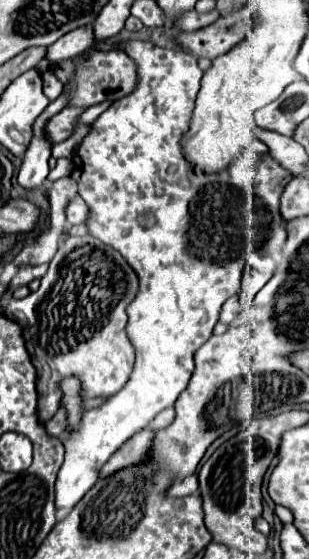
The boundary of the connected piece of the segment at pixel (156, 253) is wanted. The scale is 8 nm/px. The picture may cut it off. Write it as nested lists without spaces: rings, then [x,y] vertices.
[[[138,40],[124,42],[122,50],[138,64],[138,86],[130,96],[116,100],[116,104],[96,118],[92,132],[84,138],[72,158],[72,178],[78,184],[78,194],[88,204],[88,220],[84,222],[88,234],[116,248],[140,280],[138,294],[126,308],[126,332],[128,340],[136,348],[136,362],[124,388],[102,406],[84,412],[80,424],[64,434],[66,458],[56,478],[56,510],[70,510],[76,506],[78,500],[96,484],[100,468],[110,460],[110,456],[126,440],[130,440],[132,434],[144,430],[156,414],[174,406],[178,396],[186,390],[194,370],[192,356],[212,336],[220,306],[246,287],[241,285],[240,288],[246,246],[272,240],[282,248],[286,242],[280,196],[292,180],[292,174],[270,154],[244,152],[228,168],[216,174],[204,174],[186,164],[182,138],[188,132],[202,78],[196,56]]]

